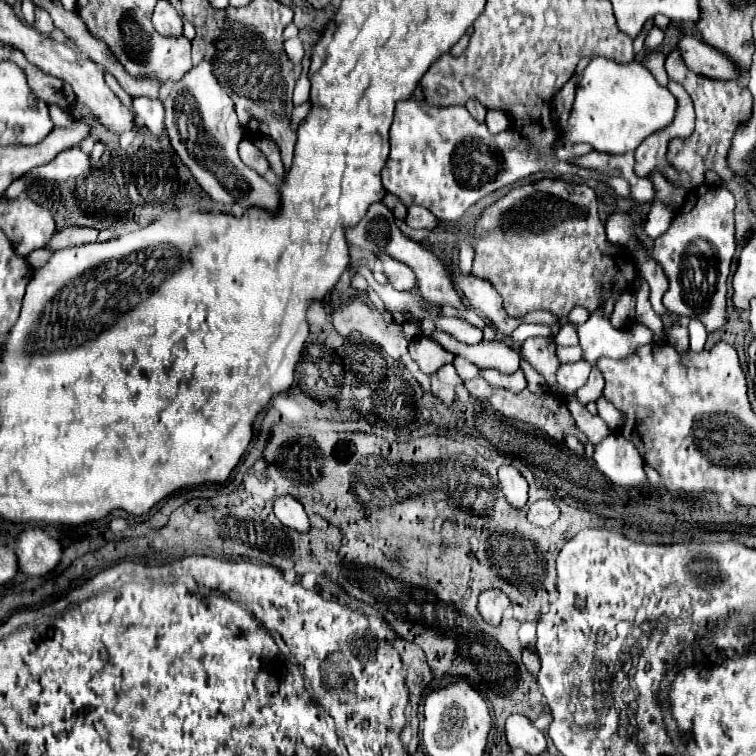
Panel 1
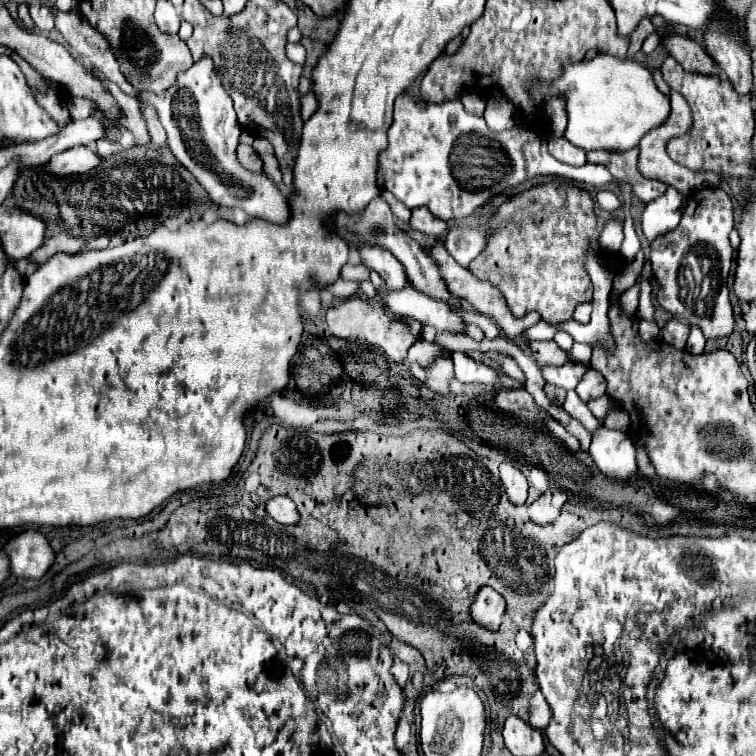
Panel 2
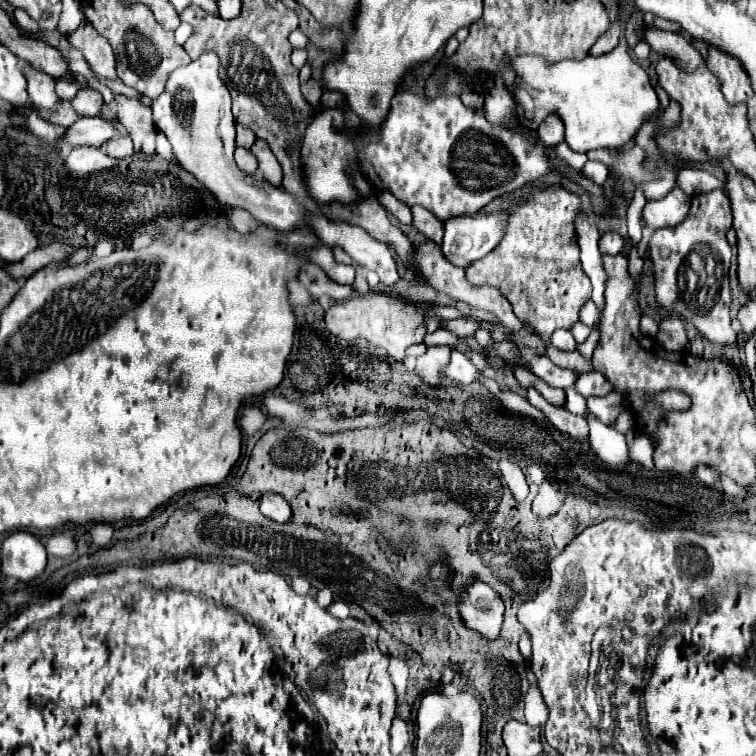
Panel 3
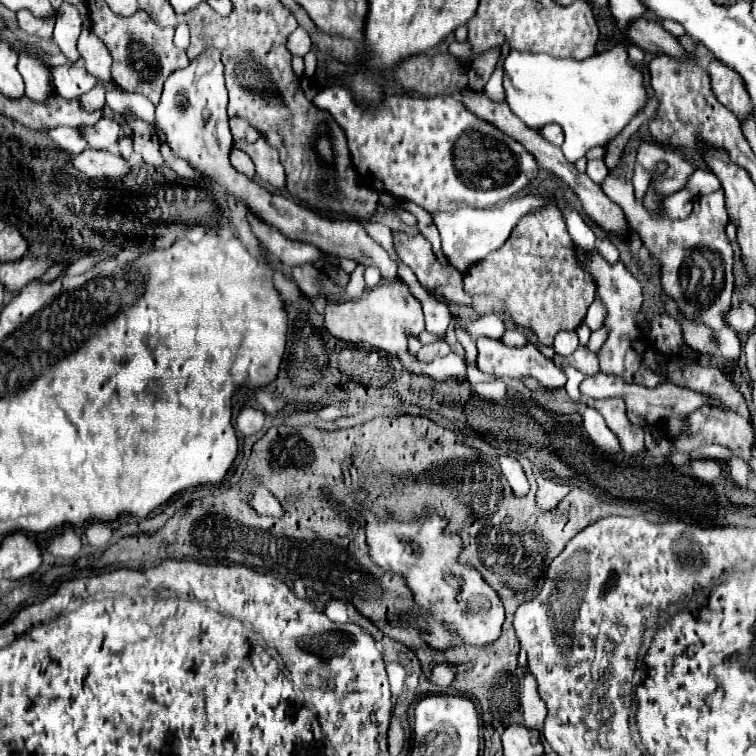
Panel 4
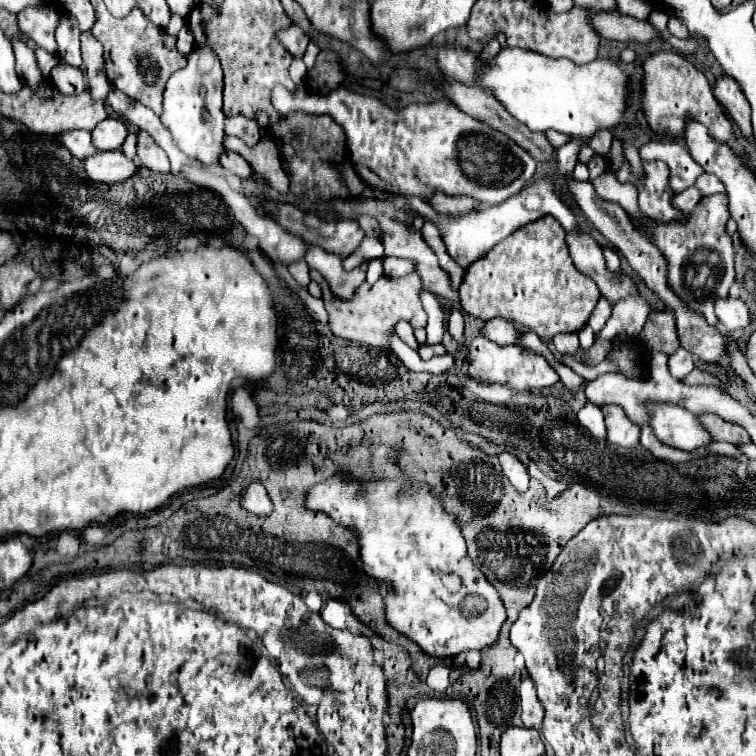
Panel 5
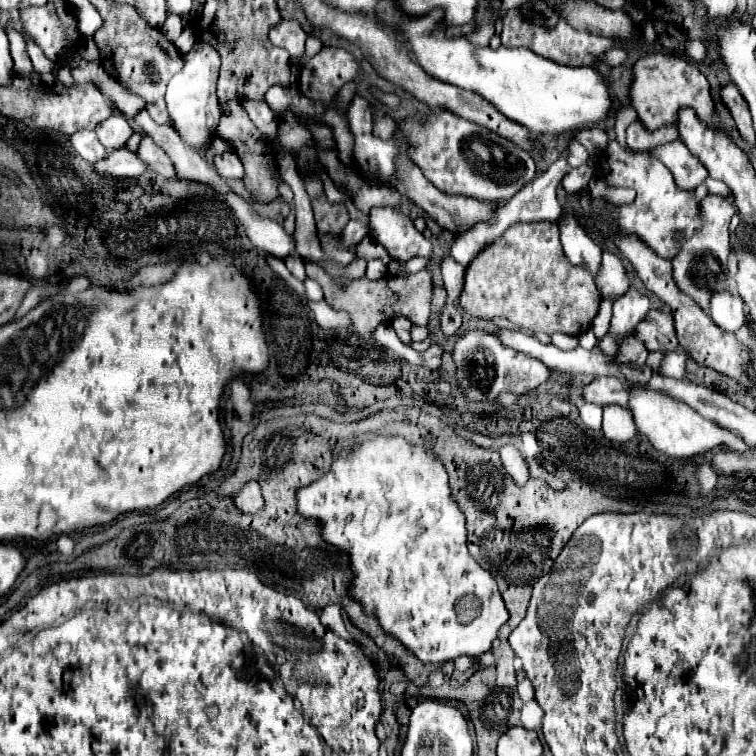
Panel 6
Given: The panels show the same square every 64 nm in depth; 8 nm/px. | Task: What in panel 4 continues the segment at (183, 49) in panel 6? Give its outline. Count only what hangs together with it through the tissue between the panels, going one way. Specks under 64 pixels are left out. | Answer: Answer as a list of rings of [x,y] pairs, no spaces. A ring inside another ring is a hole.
[[[180,24],[180,26],[176,28],[176,36],[174,36],[174,44],[176,44],[178,48],[184,48],[184,50],[186,50],[188,42],[190,42],[190,28],[186,28],[186,24]]]

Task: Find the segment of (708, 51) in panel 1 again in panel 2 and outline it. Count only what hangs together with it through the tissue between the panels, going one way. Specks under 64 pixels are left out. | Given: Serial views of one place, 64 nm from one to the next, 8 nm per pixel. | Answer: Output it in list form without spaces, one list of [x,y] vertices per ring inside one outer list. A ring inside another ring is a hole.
[[[674,34],[664,44],[686,72],[718,74],[718,68],[714,68],[714,60],[710,60],[710,54],[692,38]]]

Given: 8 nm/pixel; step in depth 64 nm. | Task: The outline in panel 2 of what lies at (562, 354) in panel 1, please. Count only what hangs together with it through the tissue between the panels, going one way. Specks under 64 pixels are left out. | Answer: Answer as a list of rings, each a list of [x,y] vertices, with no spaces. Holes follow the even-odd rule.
[[[574,344],[568,354],[570,354],[572,362],[588,362],[590,360],[590,346],[586,346],[586,344]]]

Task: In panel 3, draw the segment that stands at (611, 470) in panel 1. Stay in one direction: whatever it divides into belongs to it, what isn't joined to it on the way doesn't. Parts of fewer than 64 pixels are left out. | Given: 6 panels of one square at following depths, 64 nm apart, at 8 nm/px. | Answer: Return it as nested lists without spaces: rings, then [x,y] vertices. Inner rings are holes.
[[[592,414],[588,416],[588,426],[590,426],[590,448],[594,450],[594,454],[602,464],[618,470],[632,462],[624,434],[620,434],[612,426],[602,424]]]

